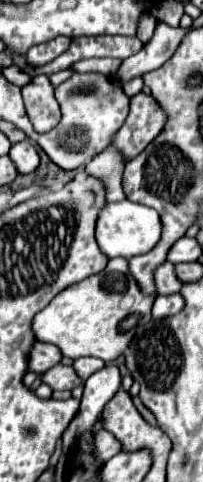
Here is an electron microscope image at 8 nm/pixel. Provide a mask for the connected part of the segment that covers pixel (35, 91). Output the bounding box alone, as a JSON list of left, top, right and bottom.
[23,76,59,132]

